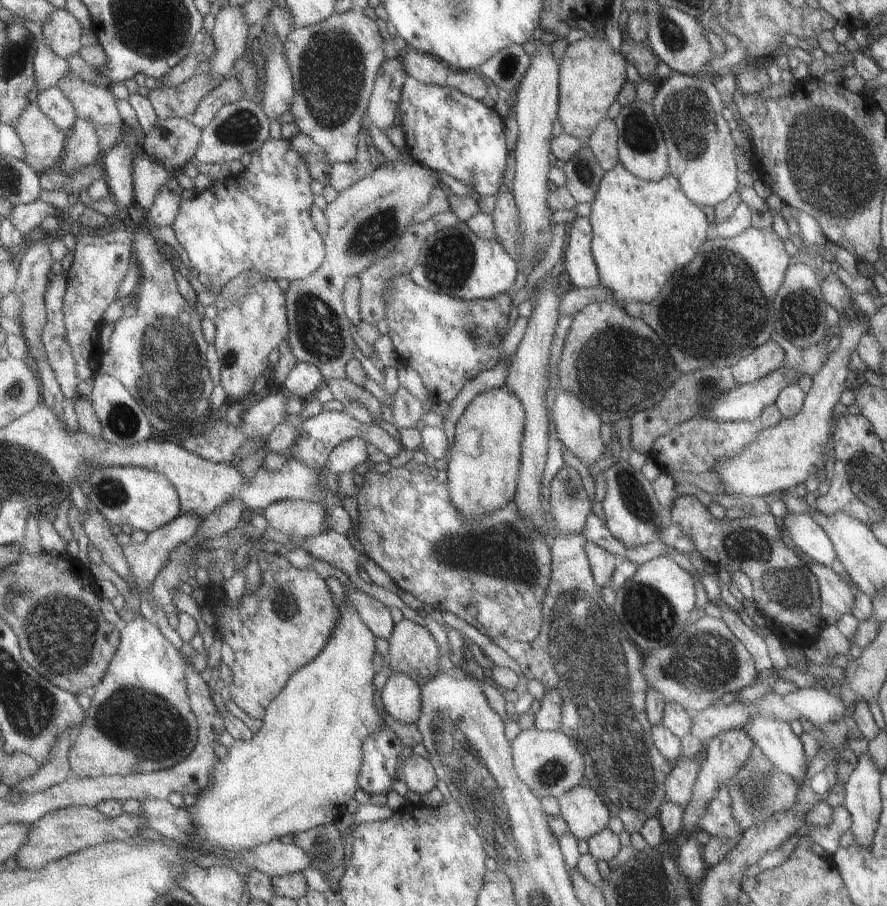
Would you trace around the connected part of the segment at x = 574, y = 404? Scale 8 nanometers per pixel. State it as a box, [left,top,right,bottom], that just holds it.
[552,388,605,466]

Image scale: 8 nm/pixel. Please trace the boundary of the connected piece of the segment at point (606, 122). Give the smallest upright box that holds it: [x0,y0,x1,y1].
[587,118,620,170]

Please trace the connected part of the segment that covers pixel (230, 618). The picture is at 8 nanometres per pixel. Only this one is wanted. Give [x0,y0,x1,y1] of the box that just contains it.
[214,551,342,720]

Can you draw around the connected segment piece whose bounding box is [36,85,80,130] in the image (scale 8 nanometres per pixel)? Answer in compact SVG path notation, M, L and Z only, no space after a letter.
M57 85L50 90L39 92L36 104L46 112L46 116L50 116L56 122L56 126L60 126L60 130L71 129L80 118L74 102Z

